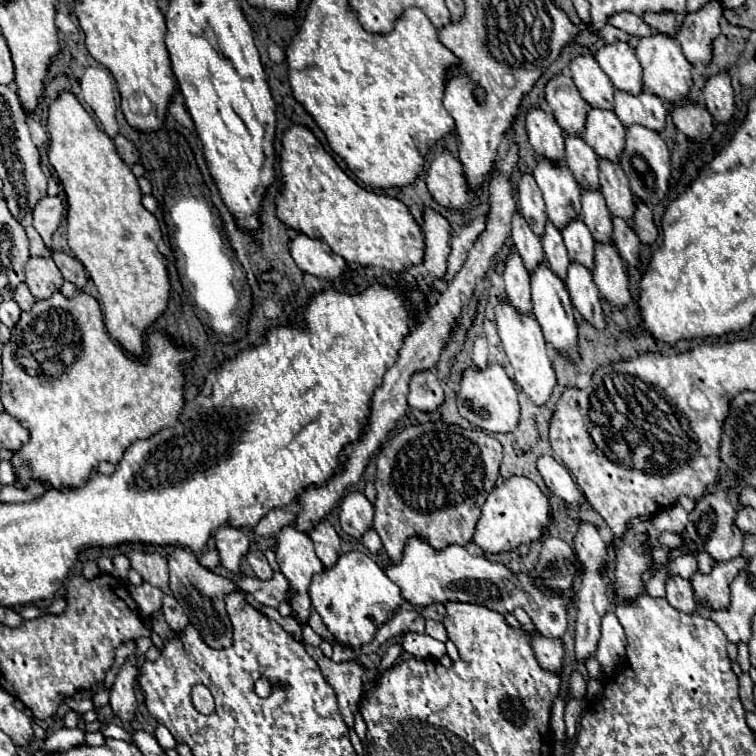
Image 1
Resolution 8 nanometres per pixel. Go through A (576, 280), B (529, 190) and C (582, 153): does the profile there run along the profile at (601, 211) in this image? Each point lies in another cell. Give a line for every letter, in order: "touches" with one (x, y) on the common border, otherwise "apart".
A: apart
B: apart
C: touches (590, 189)

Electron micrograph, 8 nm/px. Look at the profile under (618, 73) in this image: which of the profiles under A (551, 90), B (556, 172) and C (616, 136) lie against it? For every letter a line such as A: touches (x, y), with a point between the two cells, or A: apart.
A: apart
B: apart
C: apart

